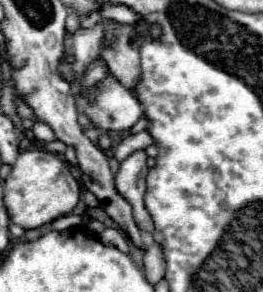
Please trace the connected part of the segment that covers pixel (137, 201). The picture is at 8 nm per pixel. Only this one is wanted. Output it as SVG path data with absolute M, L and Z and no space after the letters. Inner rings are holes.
M138 150L132 152L126 160L122 160L120 170L114 176L114 184L118 194L130 202L134 220L140 230L154 232L152 218L144 206L144 192L146 192L146 174L148 174L148 164L146 164L146 152Z

